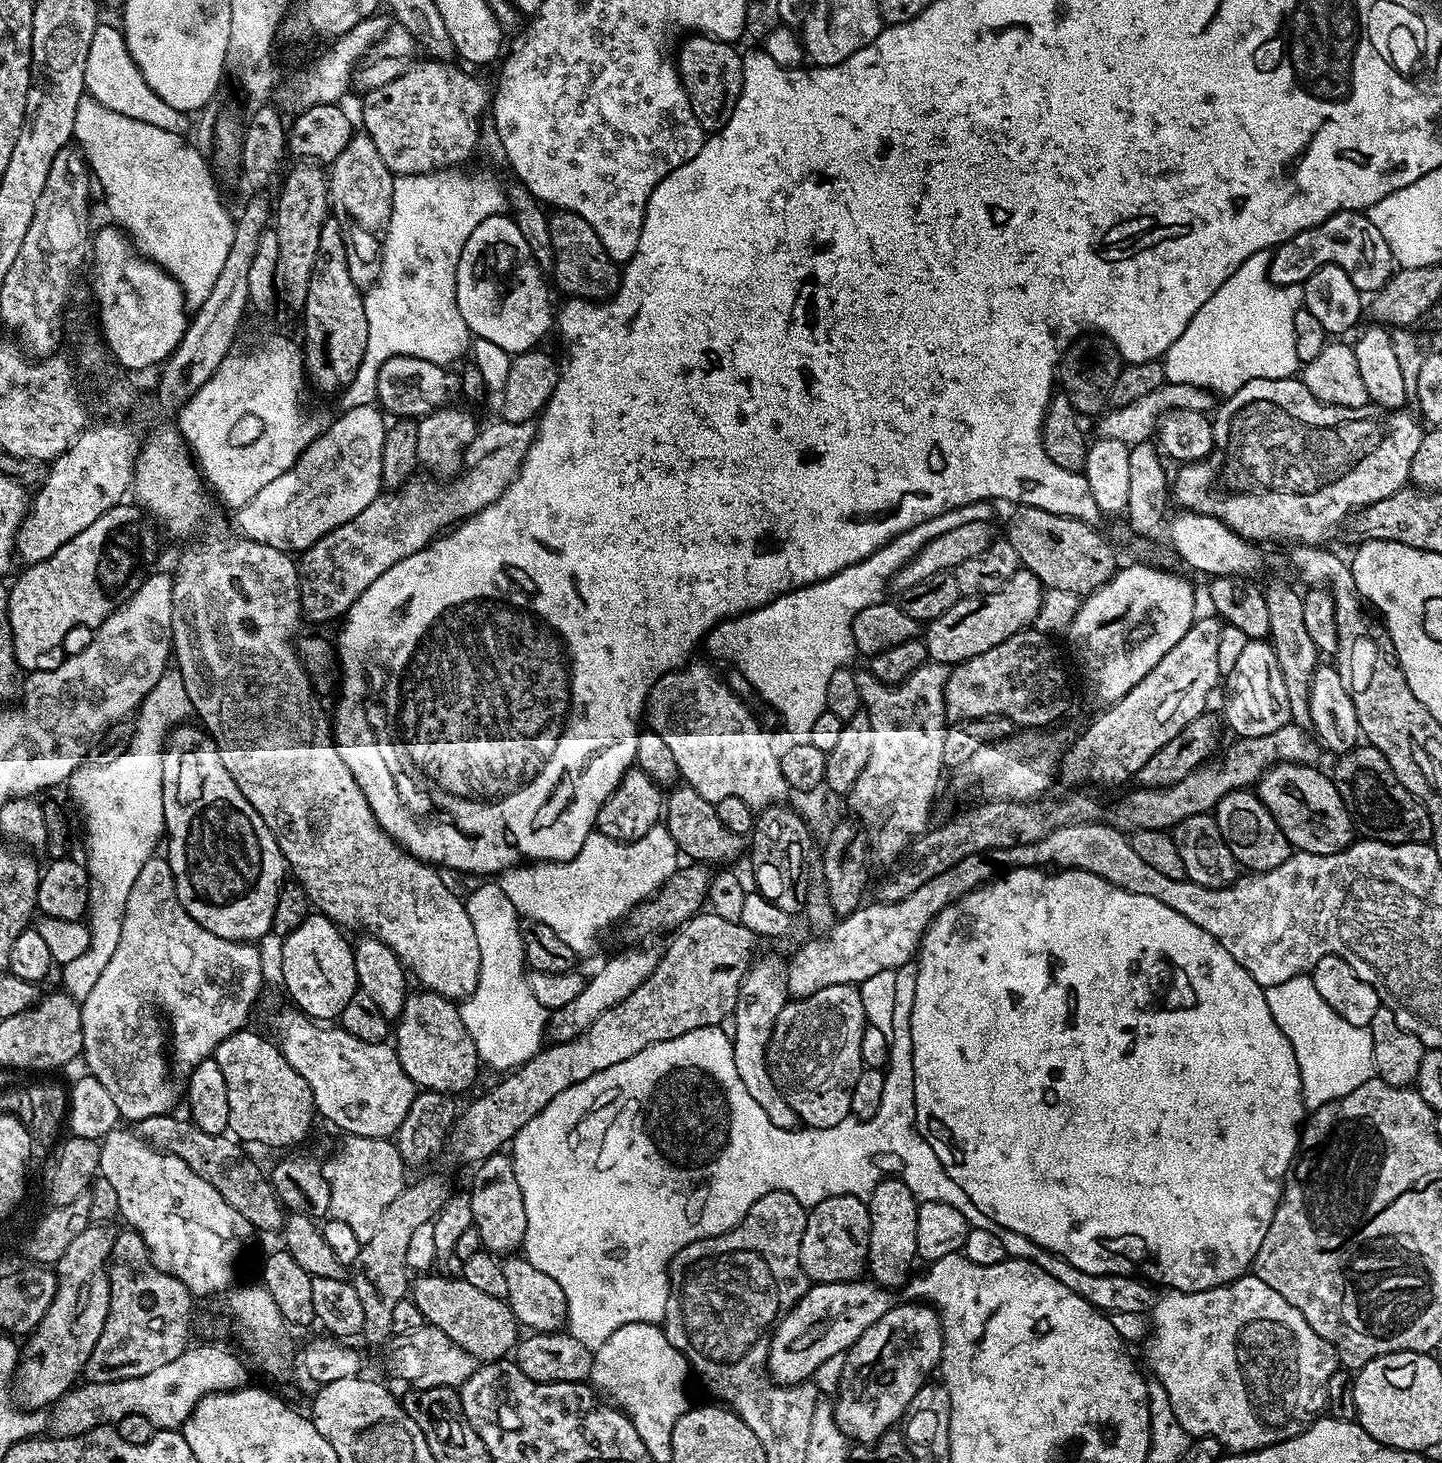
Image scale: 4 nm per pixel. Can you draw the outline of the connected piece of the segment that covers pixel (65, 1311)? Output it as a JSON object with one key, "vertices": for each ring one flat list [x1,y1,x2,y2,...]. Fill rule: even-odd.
{"vertices":[[108,1226,81,1227,78,1238,66,1246,66,1254,58,1258,54,1265,56,1274,56,1293,54,1302,50,1302,50,1310,38,1322,38,1326,23,1341,20,1362,16,1366,14,1386,17,1399,30,1410,48,1410,67,1392,77,1387,82,1373,85,1371,90,1354,94,1350,94,1342,98,1342,98,1334,102,1334,102,1326,106,1322,106,1314,110,1310,110,1282,108,1281,108,1255,116,1241,116,1232]]}

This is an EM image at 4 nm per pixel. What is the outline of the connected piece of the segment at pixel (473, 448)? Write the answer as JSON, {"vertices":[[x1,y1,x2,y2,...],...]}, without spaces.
{"vertices":[[497,419,486,427,477,431,475,438,464,451,462,461,463,472,455,479,456,484,438,488,434,484,426,484,420,478,414,478,397,490,381,493,374,502,366,506,357,517,350,522,343,523,319,539,298,560,300,572,300,604,303,615,314,622,326,622,334,618,339,619,348,612,350,606,361,596,362,591,369,588,375,578,381,577,395,562,408,558,417,553,434,540,437,534,461,519,468,519,476,512,480,512,487,505,492,504,504,493,510,482,520,472,521,462,525,460,530,446,536,437,536,420,526,422,506,422]]}

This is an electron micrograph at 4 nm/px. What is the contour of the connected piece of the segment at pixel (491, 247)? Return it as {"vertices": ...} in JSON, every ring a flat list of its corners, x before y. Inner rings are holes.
{"vertices":[[511,215,486,218,486,222,466,238,462,258,458,258,456,297,467,328,477,339,493,342,511,356,533,351,554,324,554,306,550,304,543,275]]}

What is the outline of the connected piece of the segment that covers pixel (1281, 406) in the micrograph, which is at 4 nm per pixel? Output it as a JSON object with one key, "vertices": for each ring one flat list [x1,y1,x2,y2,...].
{"vertices":[[1254,378,1248,380,1246,386,1237,388,1233,396,1227,397,1215,409,1212,420,1212,429,1214,430,1212,452,1208,455,1208,459,1196,460,1193,464,1183,465,1179,469,1181,472,1174,476,1174,500,1180,503,1181,509,1218,518,1232,532,1237,532,1238,535,1251,542,1292,540,1291,542,1296,544,1327,545,1332,542,1328,540,1335,538,1339,528,1341,531,1342,525,1353,512,1370,506,1374,502,1382,502,1382,498,1390,498,1390,494,1394,494,1409,483,1414,453,1417,452,1418,442,1422,442,1425,433,1425,429,1420,428,1421,421,1415,415,1413,416,1408,413,1408,410,1380,408,1371,402,1357,408,1323,404,1321,400,1314,398,1314,394,1310,394,1310,390,1300,378]]}

